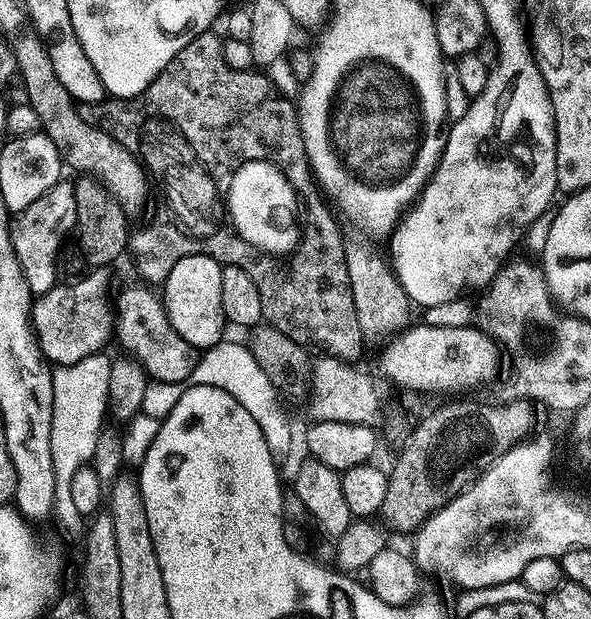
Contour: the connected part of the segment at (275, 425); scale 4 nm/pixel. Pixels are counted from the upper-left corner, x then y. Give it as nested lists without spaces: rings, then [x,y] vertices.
[[[229,338],[221,339],[219,344],[212,348],[205,348],[200,352],[198,366],[194,366],[194,374],[190,374],[187,383],[191,386],[218,386],[218,390],[226,390],[242,406],[246,406],[248,413],[262,426],[262,434],[266,438],[266,446],[270,446],[270,454],[273,458],[288,456],[292,452],[292,428],[288,425],[288,418],[280,409],[277,399],[278,393],[270,378],[254,362],[254,354],[250,354],[247,343],[235,344]]]

